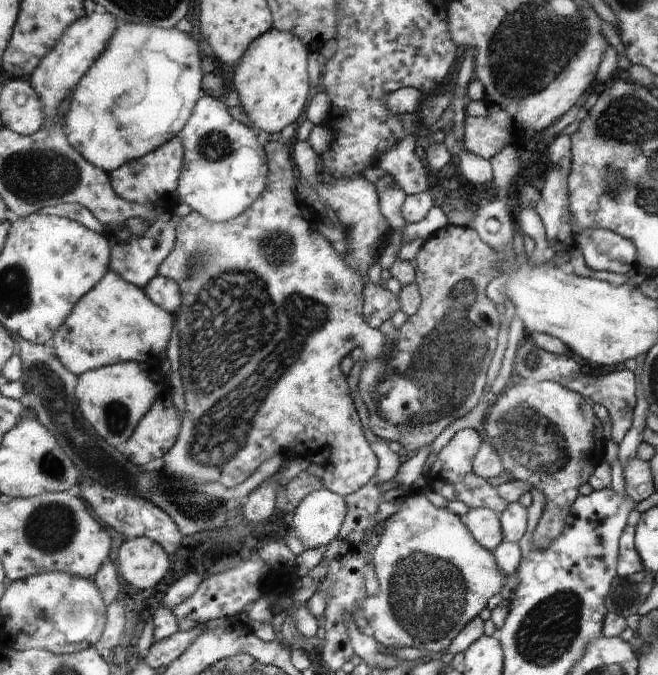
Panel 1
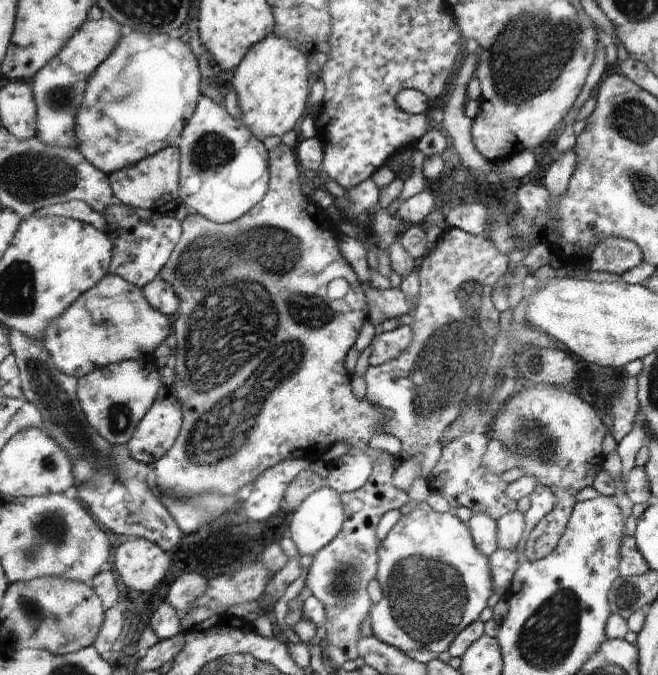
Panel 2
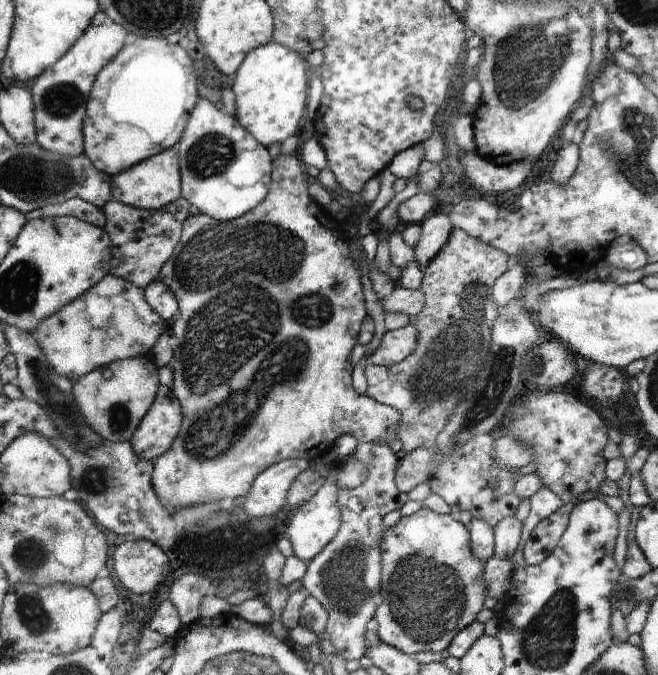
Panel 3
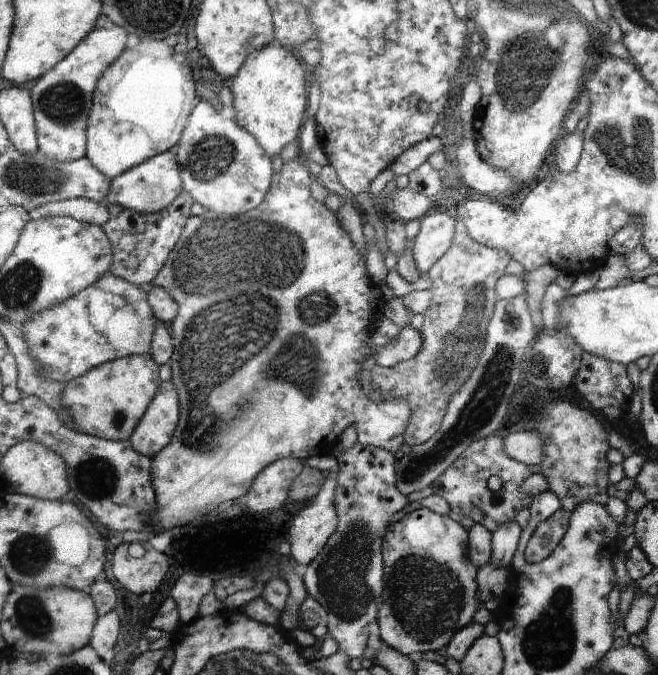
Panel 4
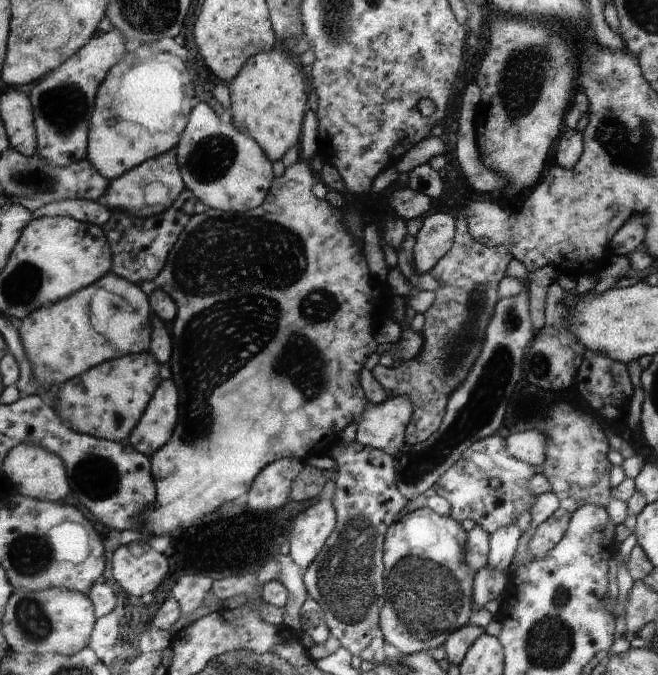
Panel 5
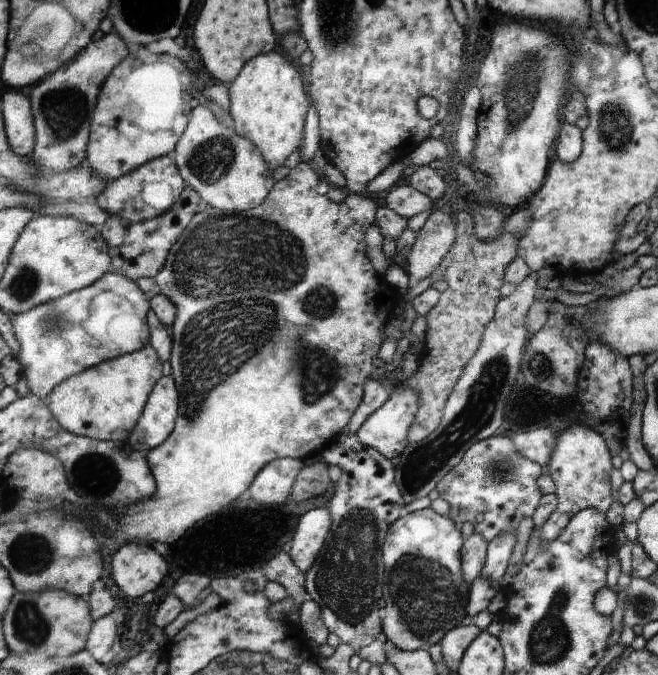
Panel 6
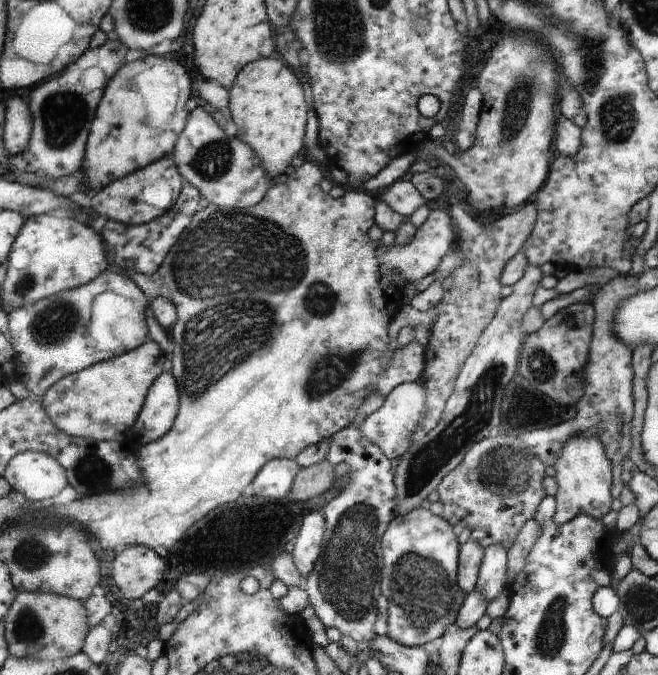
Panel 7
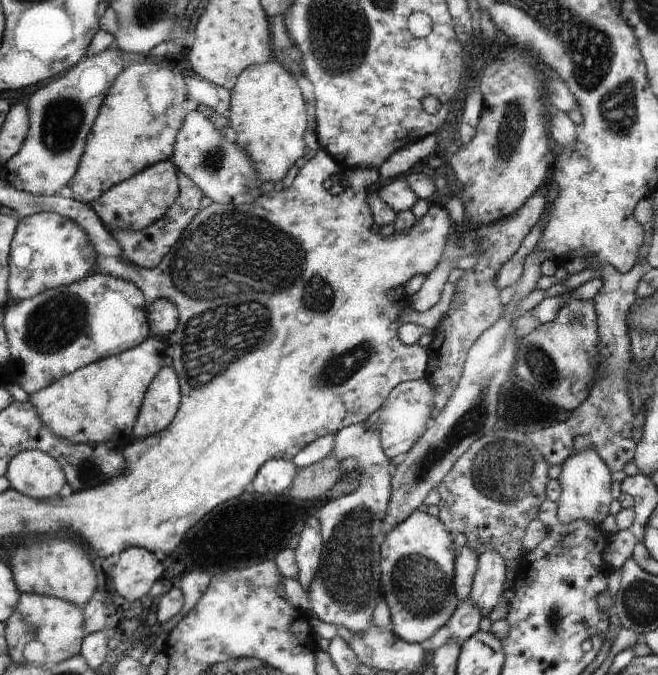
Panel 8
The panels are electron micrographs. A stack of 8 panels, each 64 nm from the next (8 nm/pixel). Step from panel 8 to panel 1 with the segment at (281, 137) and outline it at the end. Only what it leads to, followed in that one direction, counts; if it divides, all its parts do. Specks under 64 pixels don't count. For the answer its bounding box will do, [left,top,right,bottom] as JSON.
[232,28,311,136]

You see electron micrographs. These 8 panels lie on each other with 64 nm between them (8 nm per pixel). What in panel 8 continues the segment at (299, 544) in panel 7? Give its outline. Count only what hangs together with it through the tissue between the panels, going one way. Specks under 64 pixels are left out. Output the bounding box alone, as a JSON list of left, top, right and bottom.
[294,516,324,590]

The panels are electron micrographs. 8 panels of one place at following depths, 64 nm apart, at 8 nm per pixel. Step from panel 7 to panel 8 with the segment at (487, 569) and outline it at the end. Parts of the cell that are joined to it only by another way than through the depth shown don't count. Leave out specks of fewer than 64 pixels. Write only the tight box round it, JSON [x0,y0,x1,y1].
[471,550,507,617]

